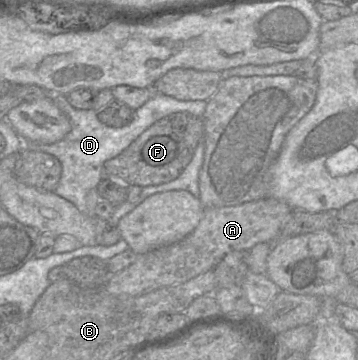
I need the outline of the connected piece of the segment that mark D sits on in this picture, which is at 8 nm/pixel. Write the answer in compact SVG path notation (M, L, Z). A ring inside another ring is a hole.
M154 92L153 96L144 105L134 110L134 117L128 125L113 128L100 122L96 111L73 108L65 95L50 93L45 98L51 98L60 111L66 115L70 121L71 130L62 140L56 143L45 144L22 139L24 150L44 152L59 160L62 173L54 193L73 204L83 213L85 213L87 194L96 189L104 177L103 166L107 160L119 155L146 129L163 117L175 112L188 112L202 118L207 105L207 101L203 100L182 101Z

